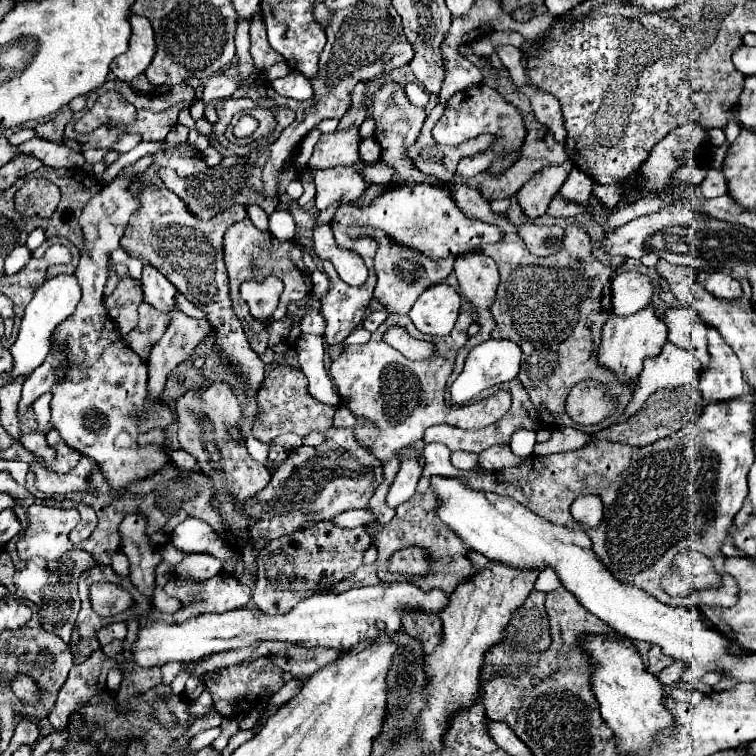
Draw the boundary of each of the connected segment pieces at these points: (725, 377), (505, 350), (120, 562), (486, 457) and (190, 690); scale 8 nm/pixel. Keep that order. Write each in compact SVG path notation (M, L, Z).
M708 327L708 369L702 369L700 375L700 395L706 403L720 403L742 397L748 393L748 385L742 379L740 363L726 341L720 339L716 329Z
M488 339L480 345L476 345L466 361L464 361L464 369L460 373L460 377L452 383L450 391L452 391L452 401L454 403L462 403L462 401L470 401L474 395L482 393L484 389L502 385L510 379L514 379L518 375L520 369L520 347L514 345L512 341L496 341L496 339Z
M119 551L112 556L111 566L114 571L121 577L128 576L130 573L130 564L126 555Z
M496 445L480 453L480 467L488 471L498 471L498 469L514 467L514 465L520 465L520 457L514 455L508 445Z
M190 677L190 679L186 681L184 695L186 695L188 699L198 699L198 697L200 697L200 693L202 693L202 689L204 689L204 683L202 683L202 679Z

